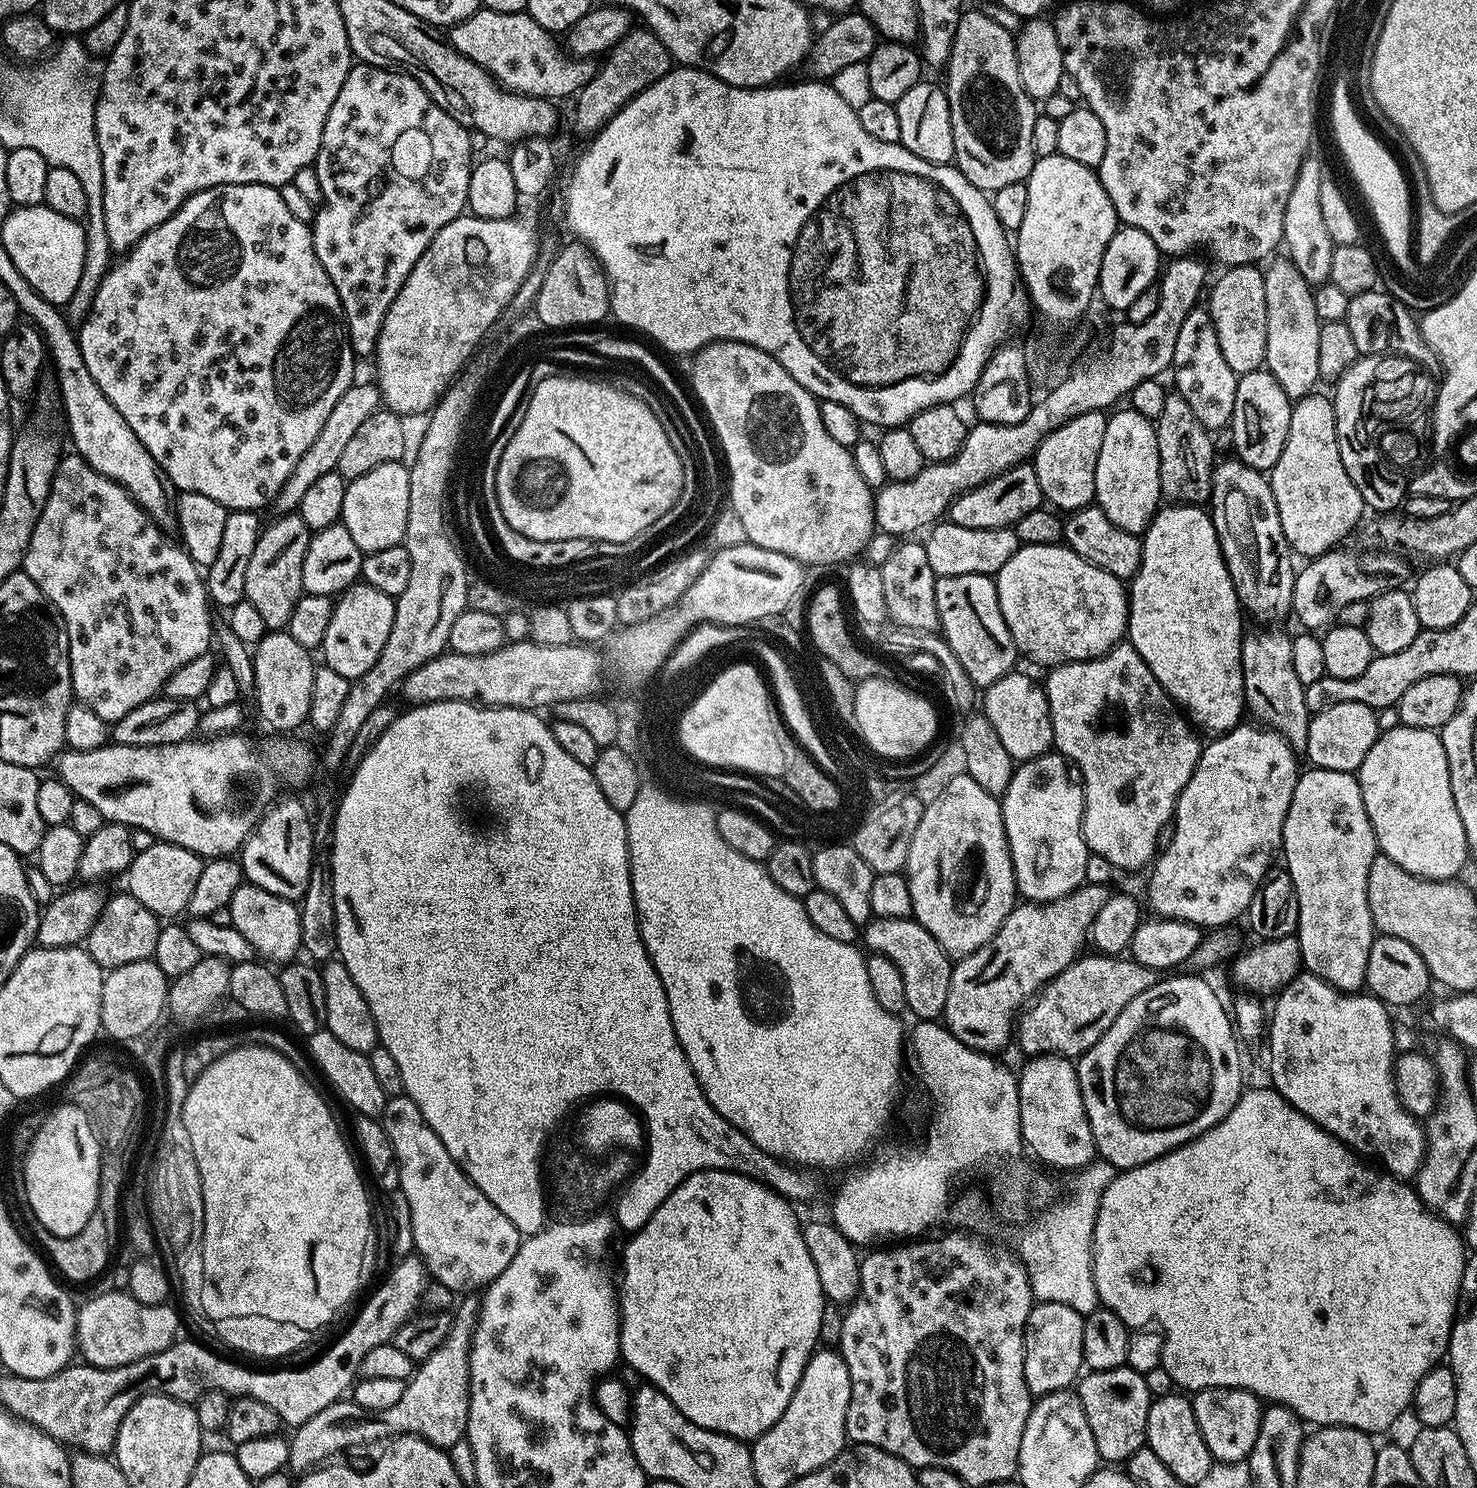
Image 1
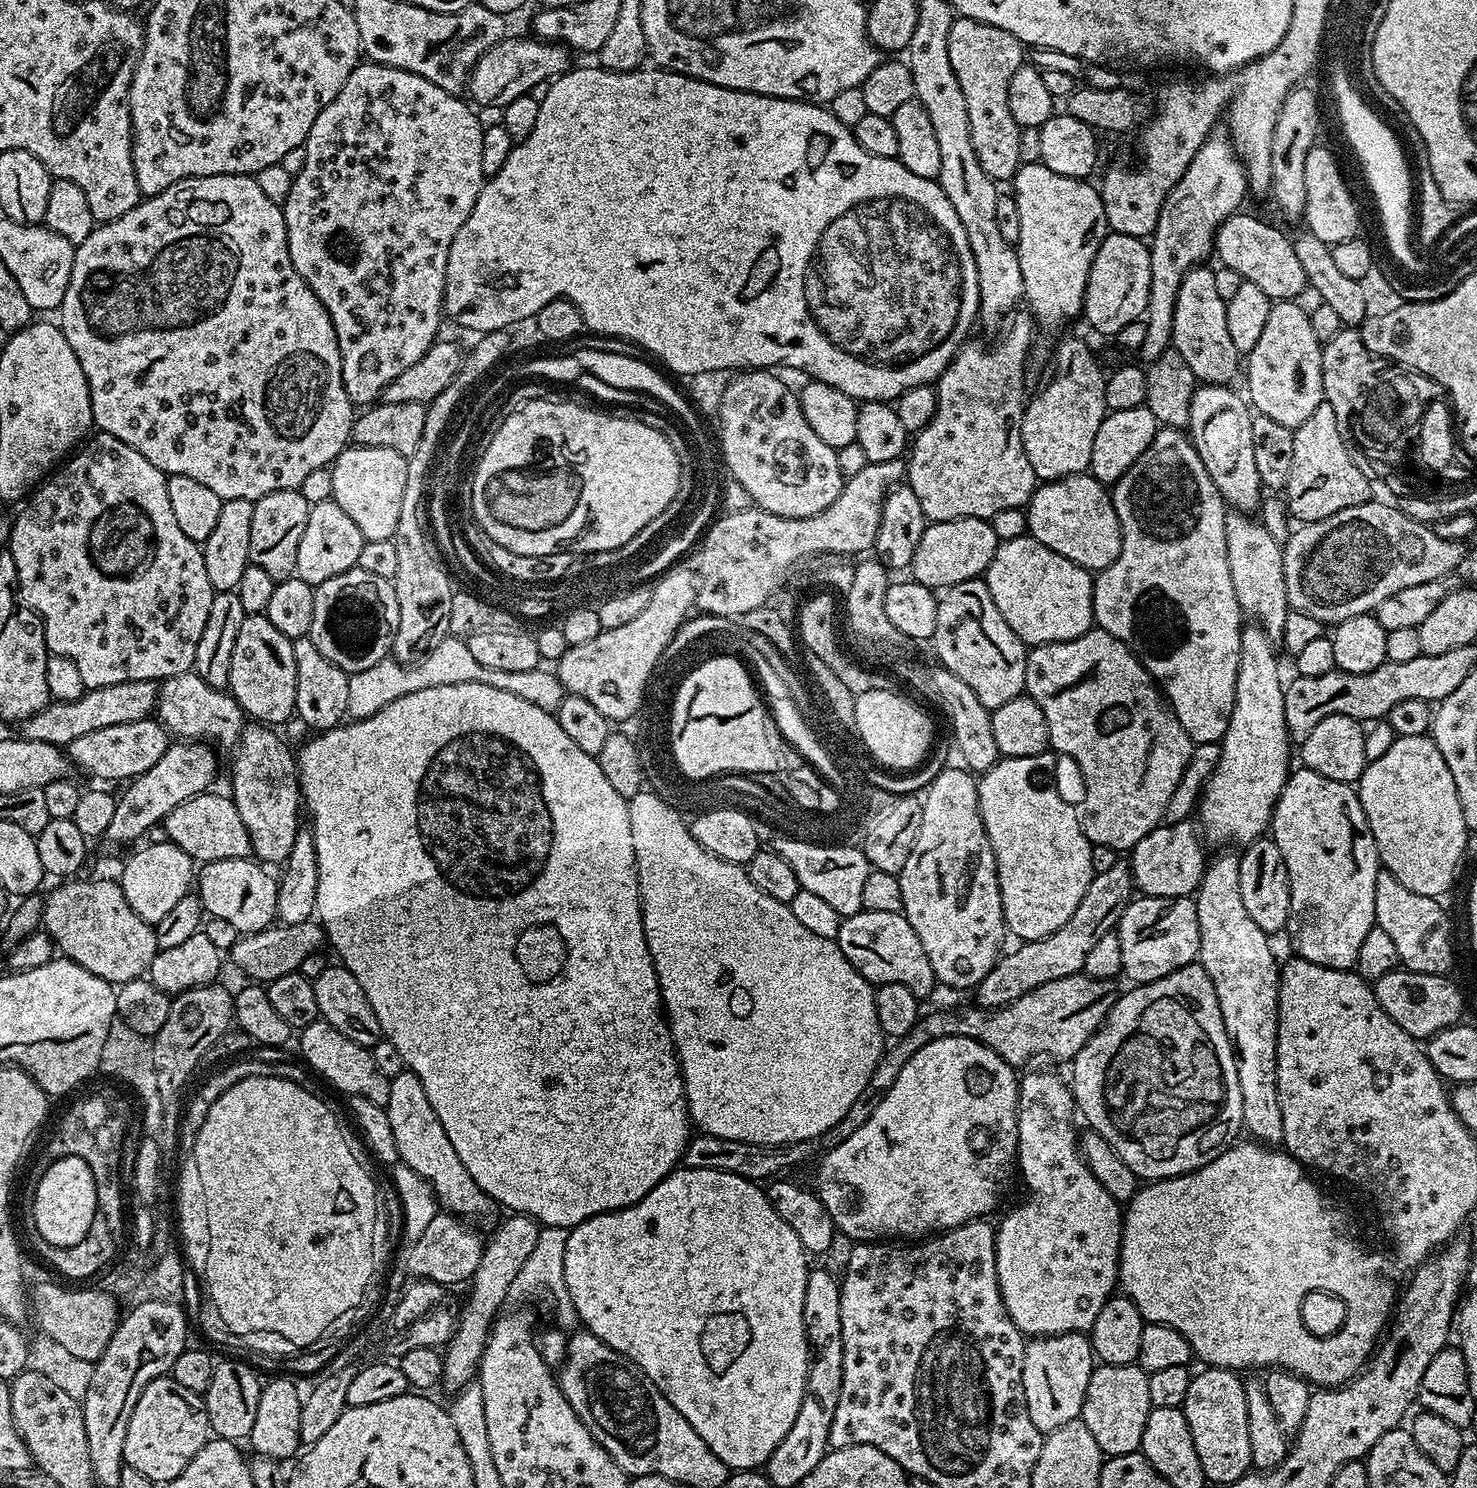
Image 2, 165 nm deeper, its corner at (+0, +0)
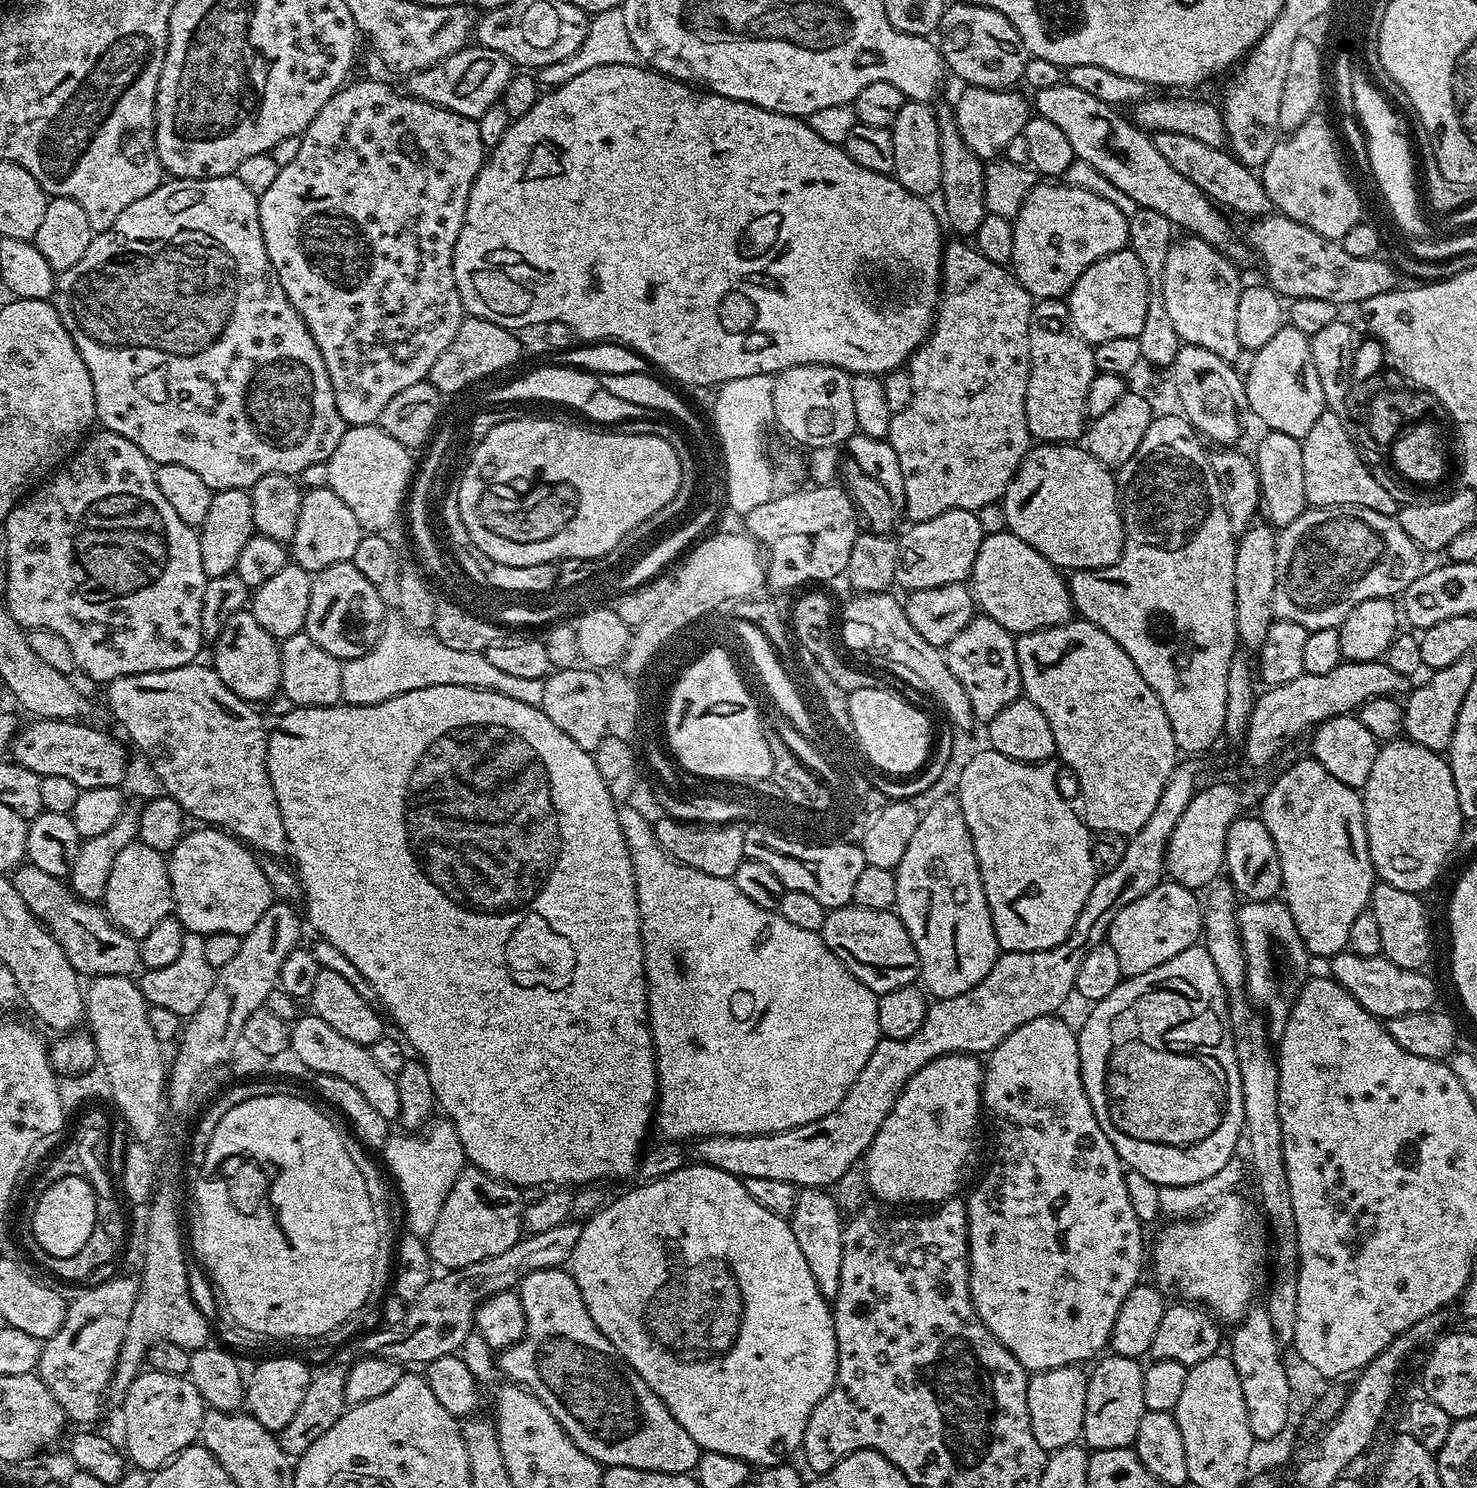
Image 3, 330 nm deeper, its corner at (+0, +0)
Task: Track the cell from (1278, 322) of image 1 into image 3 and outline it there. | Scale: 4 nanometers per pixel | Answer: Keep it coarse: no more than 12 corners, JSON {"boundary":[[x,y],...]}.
{"boundary":[[1282,327],[1251,357],[1248,408],[1303,441],[1326,410],[1312,342]]}

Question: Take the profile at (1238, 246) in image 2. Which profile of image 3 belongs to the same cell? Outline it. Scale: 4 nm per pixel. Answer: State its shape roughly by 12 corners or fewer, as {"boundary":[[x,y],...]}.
{"boundary":[[1061,82],[1034,112],[1137,207],[1224,249],[1226,214],[1113,105]]}

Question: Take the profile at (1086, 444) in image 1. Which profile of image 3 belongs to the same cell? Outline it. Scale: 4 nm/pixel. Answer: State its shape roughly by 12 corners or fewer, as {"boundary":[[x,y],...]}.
{"boundary":[[1060,298],[1032,305],[1026,422],[1033,441],[1086,432],[1093,345]]}

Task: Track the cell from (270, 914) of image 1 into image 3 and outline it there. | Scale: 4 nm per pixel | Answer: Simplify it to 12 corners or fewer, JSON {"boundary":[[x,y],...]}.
{"boundary":[[219,827],[167,857],[187,931],[243,938],[274,903],[260,860]]}

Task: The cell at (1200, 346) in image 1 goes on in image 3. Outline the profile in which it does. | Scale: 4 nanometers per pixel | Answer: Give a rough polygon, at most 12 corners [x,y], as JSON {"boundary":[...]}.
{"boundary":[[1191,234],[1162,294],[1184,344],[1236,362],[1240,268]]}

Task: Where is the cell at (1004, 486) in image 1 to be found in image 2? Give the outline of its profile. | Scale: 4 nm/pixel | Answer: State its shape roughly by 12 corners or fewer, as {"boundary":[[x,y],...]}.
{"boundary":[[1020,310],[935,381],[906,483],[924,519],[991,521],[1038,481],[1022,450]]}

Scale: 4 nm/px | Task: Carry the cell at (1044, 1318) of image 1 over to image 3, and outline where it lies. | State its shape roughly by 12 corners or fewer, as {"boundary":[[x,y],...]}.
{"boundary":[[1088,1372],[1028,1377],[1034,1442],[1051,1454],[1084,1434]]}

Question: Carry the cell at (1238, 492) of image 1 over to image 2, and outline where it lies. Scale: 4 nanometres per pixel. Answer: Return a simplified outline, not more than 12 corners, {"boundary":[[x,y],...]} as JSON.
{"boundary":[[1201,383],[1186,429],[1229,509],[1255,513],[1253,413]]}

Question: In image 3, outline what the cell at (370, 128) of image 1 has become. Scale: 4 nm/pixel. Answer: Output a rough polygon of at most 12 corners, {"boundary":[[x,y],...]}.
{"boundary":[[345,83],[258,196],[348,426],[466,318],[477,121]]}

